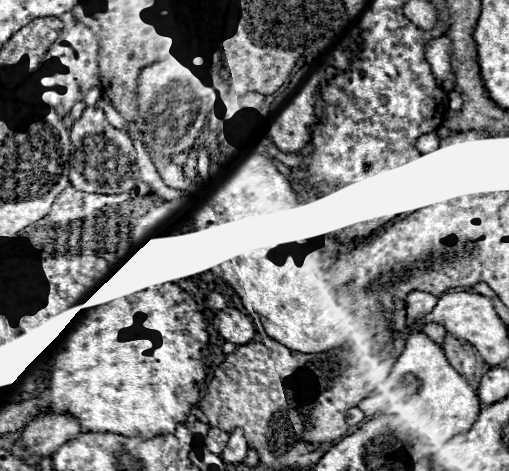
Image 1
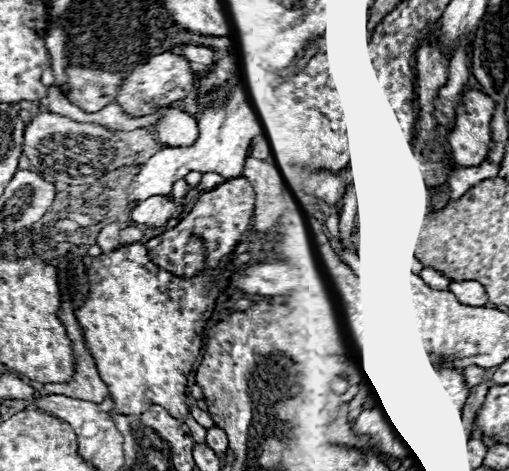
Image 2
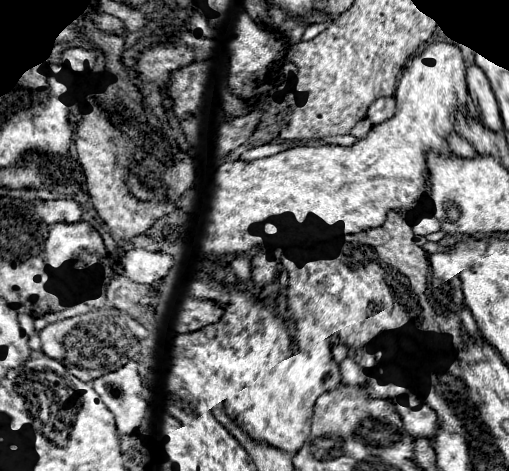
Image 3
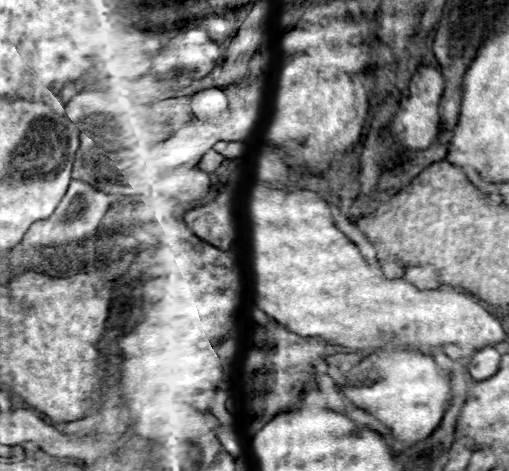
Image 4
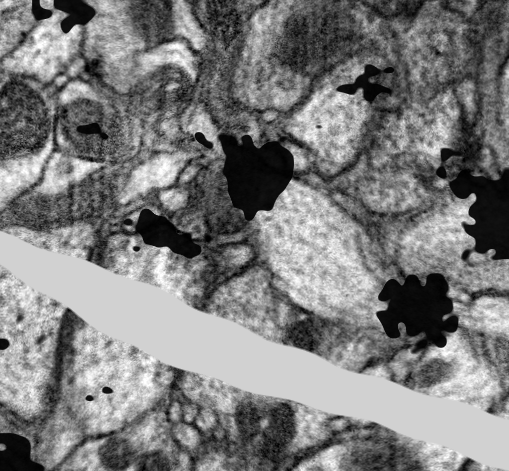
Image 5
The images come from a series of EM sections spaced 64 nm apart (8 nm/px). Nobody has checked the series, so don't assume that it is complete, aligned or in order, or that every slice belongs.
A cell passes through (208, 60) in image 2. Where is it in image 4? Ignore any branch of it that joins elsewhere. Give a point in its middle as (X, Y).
(219, 28)

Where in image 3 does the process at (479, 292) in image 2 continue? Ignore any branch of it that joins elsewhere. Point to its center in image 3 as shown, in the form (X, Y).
(380, 110)

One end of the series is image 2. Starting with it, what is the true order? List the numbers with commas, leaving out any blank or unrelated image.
2, 4, 3, 5, 1

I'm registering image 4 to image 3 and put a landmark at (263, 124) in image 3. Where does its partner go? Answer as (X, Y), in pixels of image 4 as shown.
(367, 198)

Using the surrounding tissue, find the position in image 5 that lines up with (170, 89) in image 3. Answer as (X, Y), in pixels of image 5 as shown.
(340, 44)

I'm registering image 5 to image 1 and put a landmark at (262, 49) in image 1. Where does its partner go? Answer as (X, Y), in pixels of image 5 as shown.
(282, 75)

